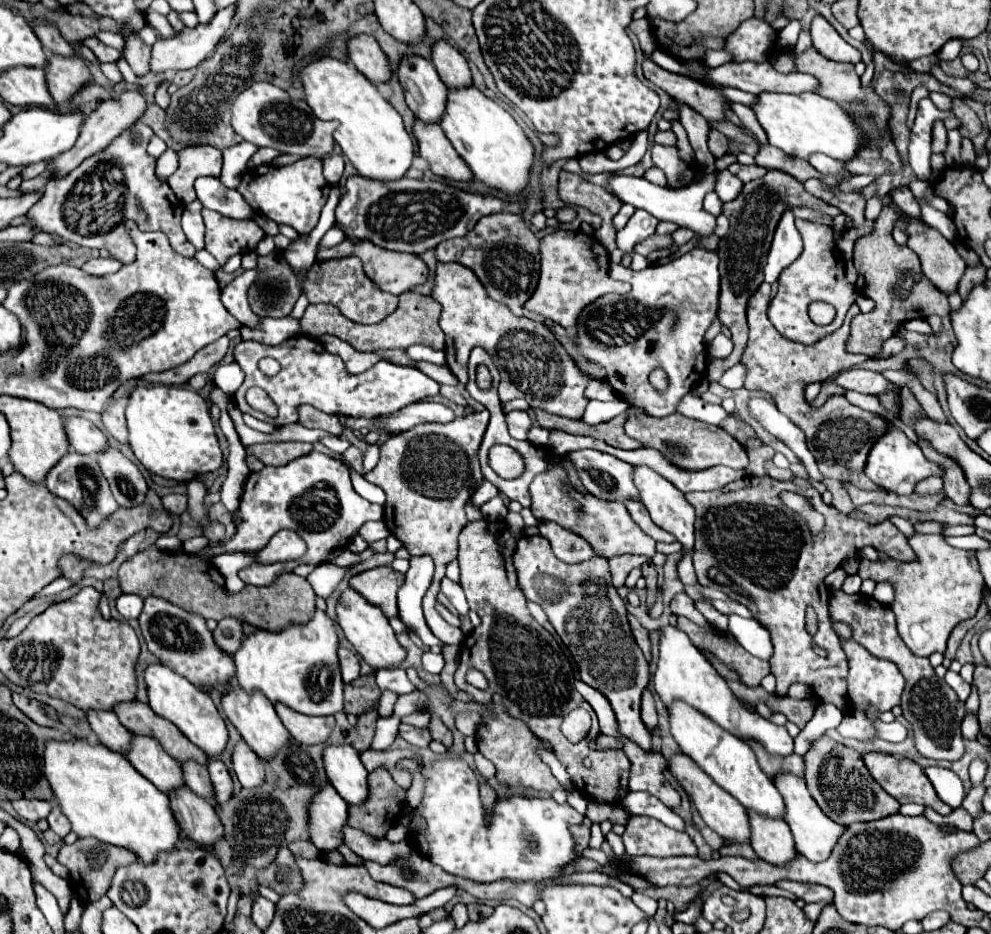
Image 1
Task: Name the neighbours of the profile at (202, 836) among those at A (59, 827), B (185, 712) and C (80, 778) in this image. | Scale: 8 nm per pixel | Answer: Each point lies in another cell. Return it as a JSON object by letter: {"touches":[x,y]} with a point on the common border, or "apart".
{"A":"apart","B":"apart","C":{"touches":[173,814]}}

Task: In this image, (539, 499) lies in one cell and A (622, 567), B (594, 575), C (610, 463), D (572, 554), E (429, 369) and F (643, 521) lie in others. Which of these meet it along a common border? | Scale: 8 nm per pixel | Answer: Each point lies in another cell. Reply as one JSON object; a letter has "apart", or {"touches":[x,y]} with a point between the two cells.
{"A":{"touches":[625,553]},"B":{"touches":[602,556]},"C":{"touches":[605,499]},"D":{"touches":[572,532]},"E":"apart","F":{"touches":[637,524]}}

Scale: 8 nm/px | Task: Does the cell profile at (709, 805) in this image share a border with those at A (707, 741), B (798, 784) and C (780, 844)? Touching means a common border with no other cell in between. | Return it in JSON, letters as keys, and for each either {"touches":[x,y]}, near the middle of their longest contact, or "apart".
{"A":{"touches":[713,780]},"B":"apart","C":{"touches":[749,826]}}

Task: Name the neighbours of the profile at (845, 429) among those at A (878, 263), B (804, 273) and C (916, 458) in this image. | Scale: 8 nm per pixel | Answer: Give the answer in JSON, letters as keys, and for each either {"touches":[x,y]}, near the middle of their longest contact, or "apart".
{"A":{"touches":[848,337]},"B":{"touches":[803,343]},"C":{"touches":[873,444]}}

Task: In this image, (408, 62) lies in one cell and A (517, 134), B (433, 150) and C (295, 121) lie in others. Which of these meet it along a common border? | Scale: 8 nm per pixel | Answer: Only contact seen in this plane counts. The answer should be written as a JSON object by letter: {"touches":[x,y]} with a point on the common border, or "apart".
{"A":{"touches":[444,106]},"B":{"touches":[427,122]},"C":"apart"}

